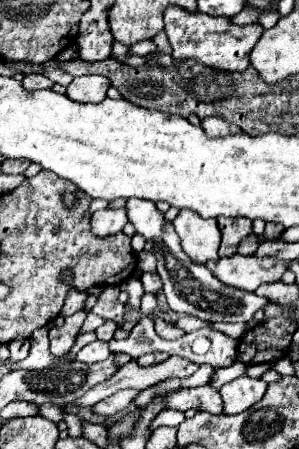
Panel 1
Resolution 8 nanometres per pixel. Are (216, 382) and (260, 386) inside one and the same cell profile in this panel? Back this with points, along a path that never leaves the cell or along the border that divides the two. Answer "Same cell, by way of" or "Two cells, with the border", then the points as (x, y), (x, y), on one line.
Two cells, with the border (220, 391), (220, 388), (222, 388), (222, 386), (228, 384), (228, 382), (231, 382), (233, 379), (243, 376), (246, 373)

